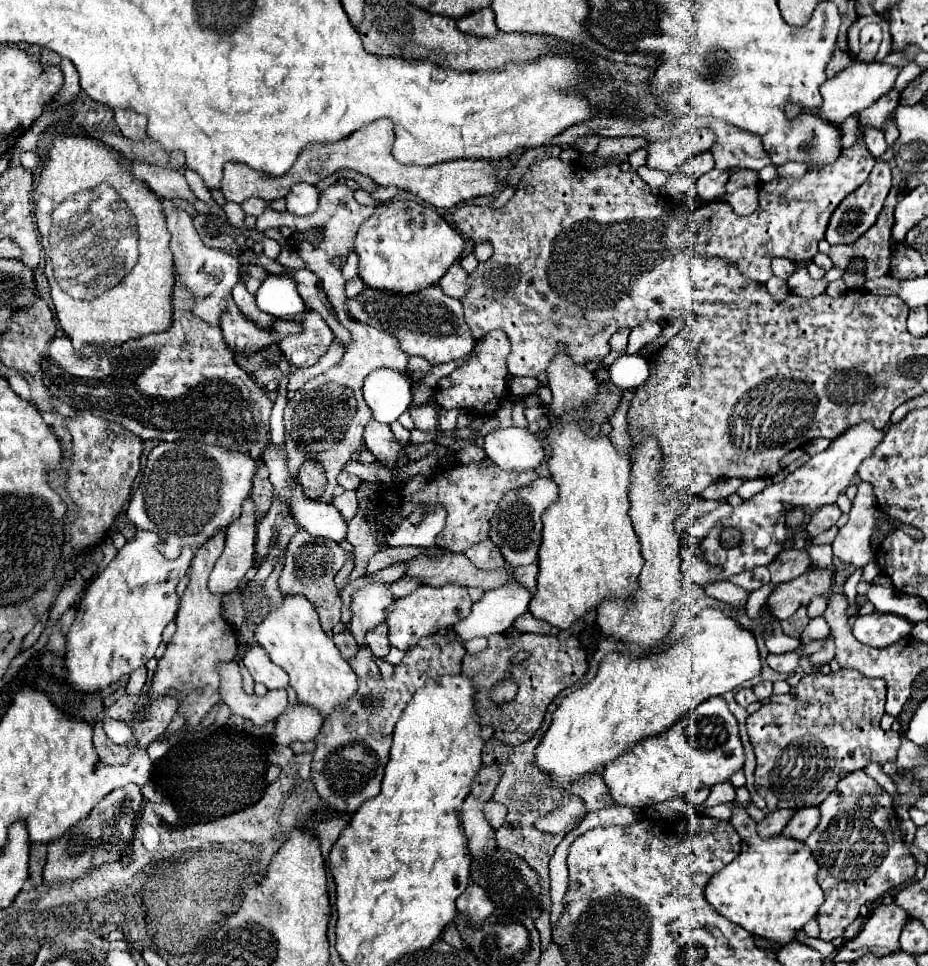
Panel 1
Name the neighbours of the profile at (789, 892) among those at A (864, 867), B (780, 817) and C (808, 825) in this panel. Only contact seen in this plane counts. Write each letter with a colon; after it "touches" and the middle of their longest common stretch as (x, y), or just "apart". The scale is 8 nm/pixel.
A: touches (816, 875)
B: touches (767, 837)
C: touches (790, 838)

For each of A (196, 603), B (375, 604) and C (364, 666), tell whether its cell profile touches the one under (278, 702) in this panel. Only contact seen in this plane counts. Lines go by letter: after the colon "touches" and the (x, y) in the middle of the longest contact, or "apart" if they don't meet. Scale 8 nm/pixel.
A: touches (219, 677)
B: apart
C: apart

